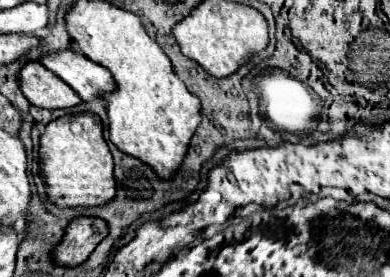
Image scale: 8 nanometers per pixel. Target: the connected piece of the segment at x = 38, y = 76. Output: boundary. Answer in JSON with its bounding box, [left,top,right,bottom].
[19,62,81,108]

